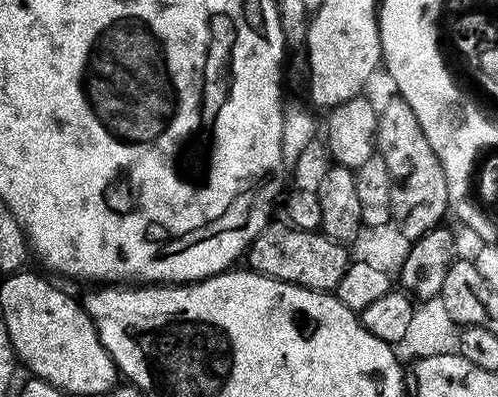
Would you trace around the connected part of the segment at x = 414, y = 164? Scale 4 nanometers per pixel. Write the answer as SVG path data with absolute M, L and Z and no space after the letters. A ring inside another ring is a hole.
M399 95L377 114L376 152L383 163L387 163L387 171L391 174L392 223L410 243L418 241L438 228L444 222L441 220L445 212L450 212L447 175L443 175L439 155L431 151L431 143L427 143L427 135L423 135L423 127L419 127L415 111Z

